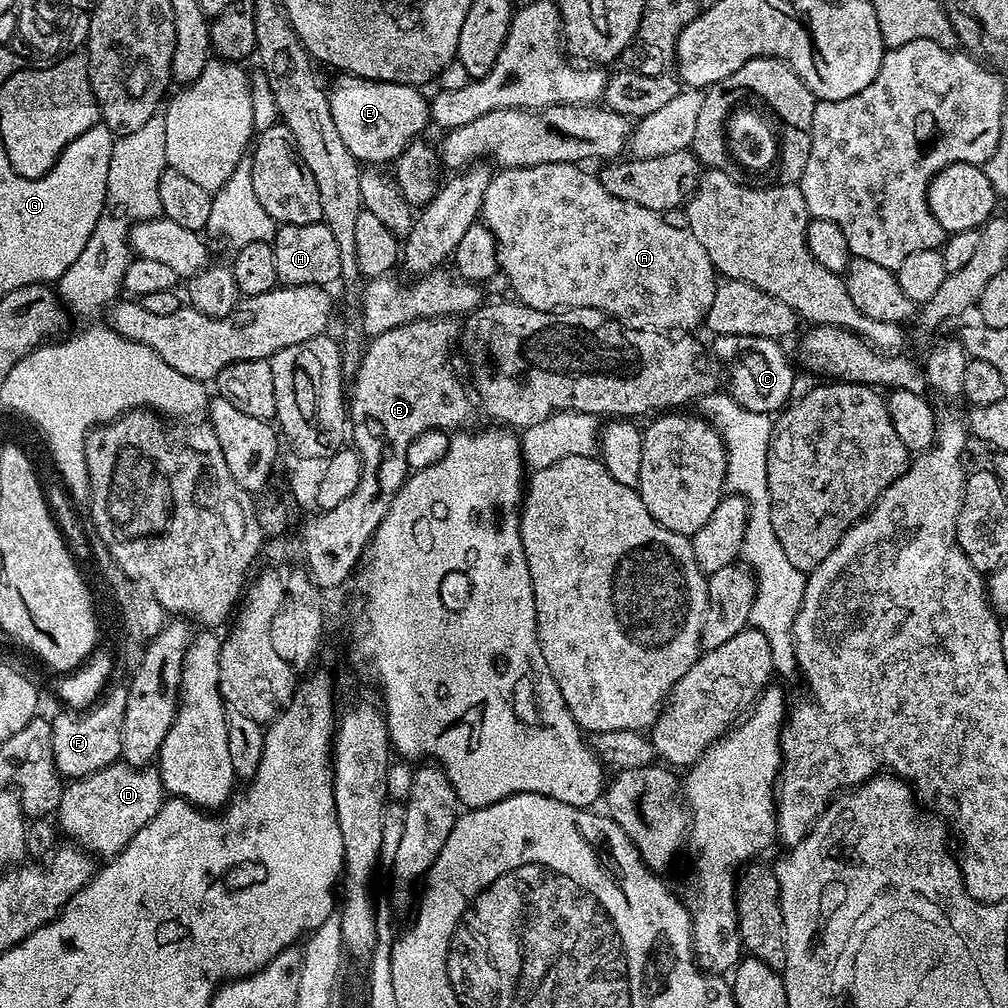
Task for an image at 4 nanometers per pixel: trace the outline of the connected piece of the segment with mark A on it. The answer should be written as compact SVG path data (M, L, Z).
M550 162L526 166L525 168L505 168L497 171L492 177L490 186L486 186L484 206L482 209L482 223L492 231L496 239L496 258L499 271L504 272L510 287L516 291L515 299L521 304L530 306L534 310L554 312L566 308L597 308L619 320L626 328L650 328L653 330L692 330L695 324L705 323L710 302L714 302L714 294L718 283L716 267L710 262L710 254L698 238L688 231L687 227L671 224L668 218L654 210L646 210L634 202L626 202L622 198L614 198L603 188L599 179L588 172L583 172L579 163Z

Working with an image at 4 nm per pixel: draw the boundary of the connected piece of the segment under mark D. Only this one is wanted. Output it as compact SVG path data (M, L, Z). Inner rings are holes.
M117 762L81 780L71 781L55 809L54 820L59 831L72 839L69 841L85 851L111 858L129 844L130 838L146 822L154 818L165 799L161 776L155 767L134 768Z

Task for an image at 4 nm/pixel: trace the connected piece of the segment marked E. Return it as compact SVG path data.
M340 74L337 75L337 80L333 82L332 88L327 89L328 94L328 106L330 108L330 114L334 120L334 126L338 128L338 138L342 138L342 142L346 142L346 150L350 150L350 154L354 154L354 158L357 162L365 162L364 160L369 160L368 164L372 166L380 166L378 164L384 163L386 160L388 162L395 161L396 157L408 147L409 144L413 143L417 139L416 136L424 127L429 127L430 117L428 115L428 105L430 103L429 97L423 96L421 89L414 84L395 84L394 82L386 82L385 80L367 80L361 76L353 76L351 74Z

